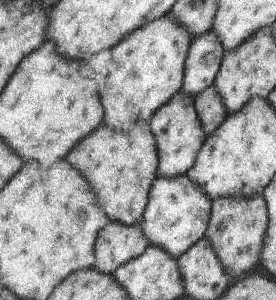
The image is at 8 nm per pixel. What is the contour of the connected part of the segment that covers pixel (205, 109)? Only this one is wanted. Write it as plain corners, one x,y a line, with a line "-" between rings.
214,82
194,98
194,105
207,137
225,122
229,114

